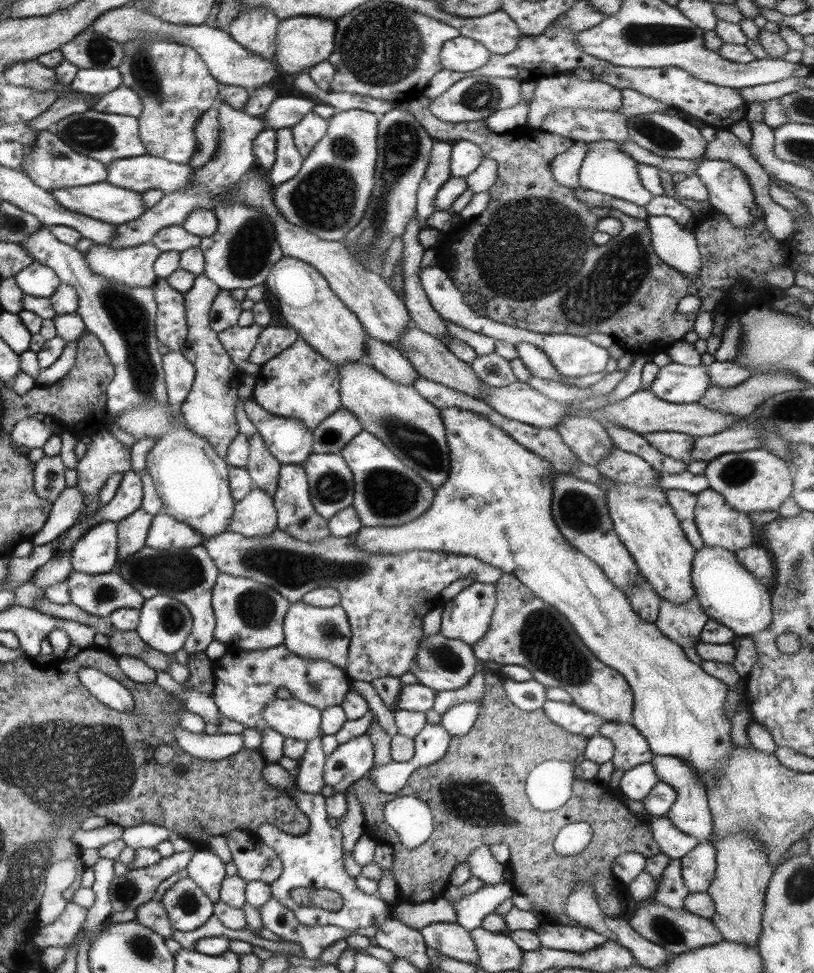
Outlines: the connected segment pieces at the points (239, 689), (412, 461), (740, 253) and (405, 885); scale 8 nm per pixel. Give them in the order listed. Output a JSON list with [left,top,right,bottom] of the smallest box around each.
[[211,643,350,763],[337,361,448,489],[403,96,789,355],[346,674,660,927]]

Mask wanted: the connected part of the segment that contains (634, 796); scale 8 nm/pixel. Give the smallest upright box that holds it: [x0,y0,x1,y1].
[618,762,657,801]

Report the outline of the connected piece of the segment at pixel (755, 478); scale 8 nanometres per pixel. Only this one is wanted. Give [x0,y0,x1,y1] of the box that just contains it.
[702,448,792,515]

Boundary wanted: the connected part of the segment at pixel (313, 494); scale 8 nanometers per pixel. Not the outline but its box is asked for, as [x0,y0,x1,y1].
[301,453,353,519]

